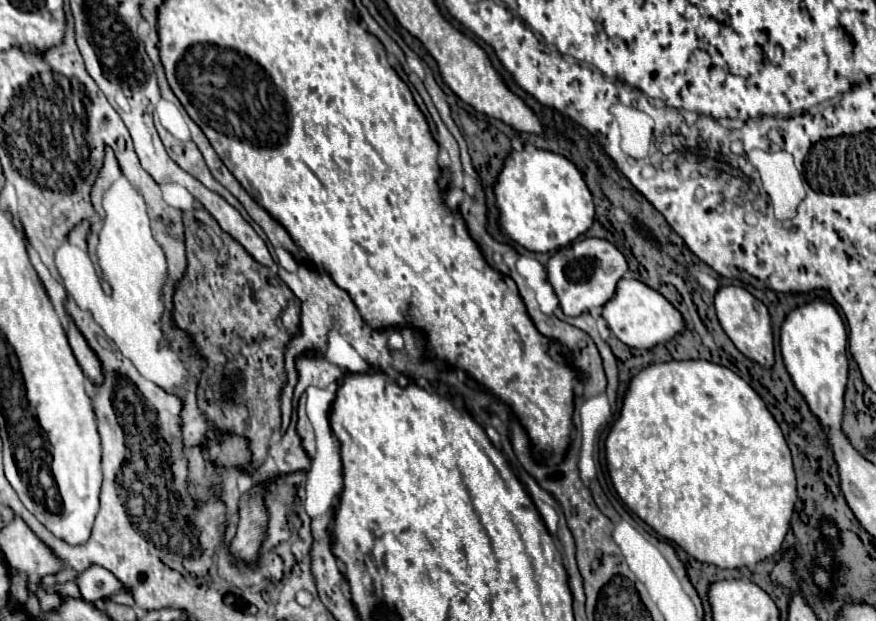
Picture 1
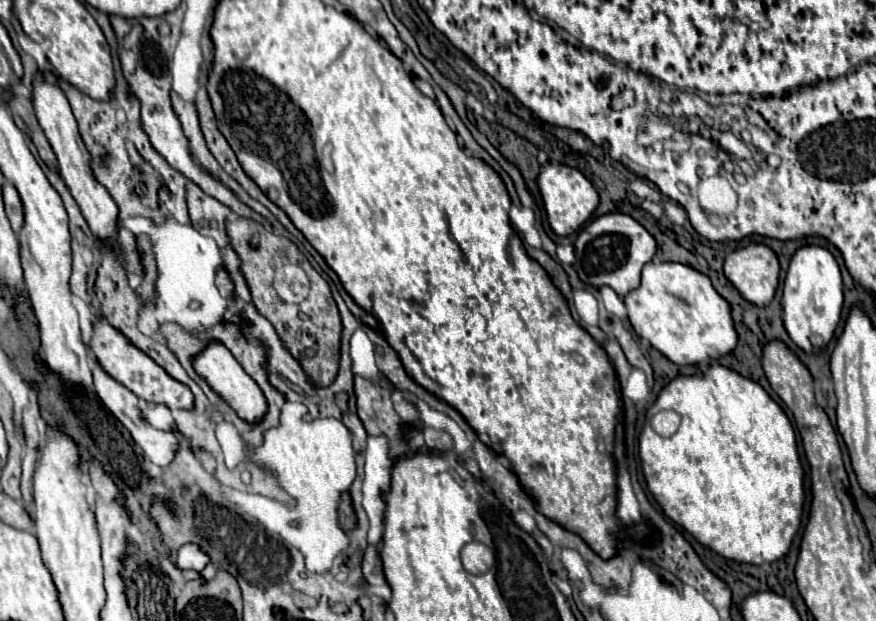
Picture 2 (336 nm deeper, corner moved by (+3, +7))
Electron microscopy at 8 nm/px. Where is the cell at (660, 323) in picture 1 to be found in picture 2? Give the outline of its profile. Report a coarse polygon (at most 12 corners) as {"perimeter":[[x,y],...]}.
{"perimeter":[[648,262],[624,298],[668,360],[710,366],[738,344],[730,302],[688,264]]}

